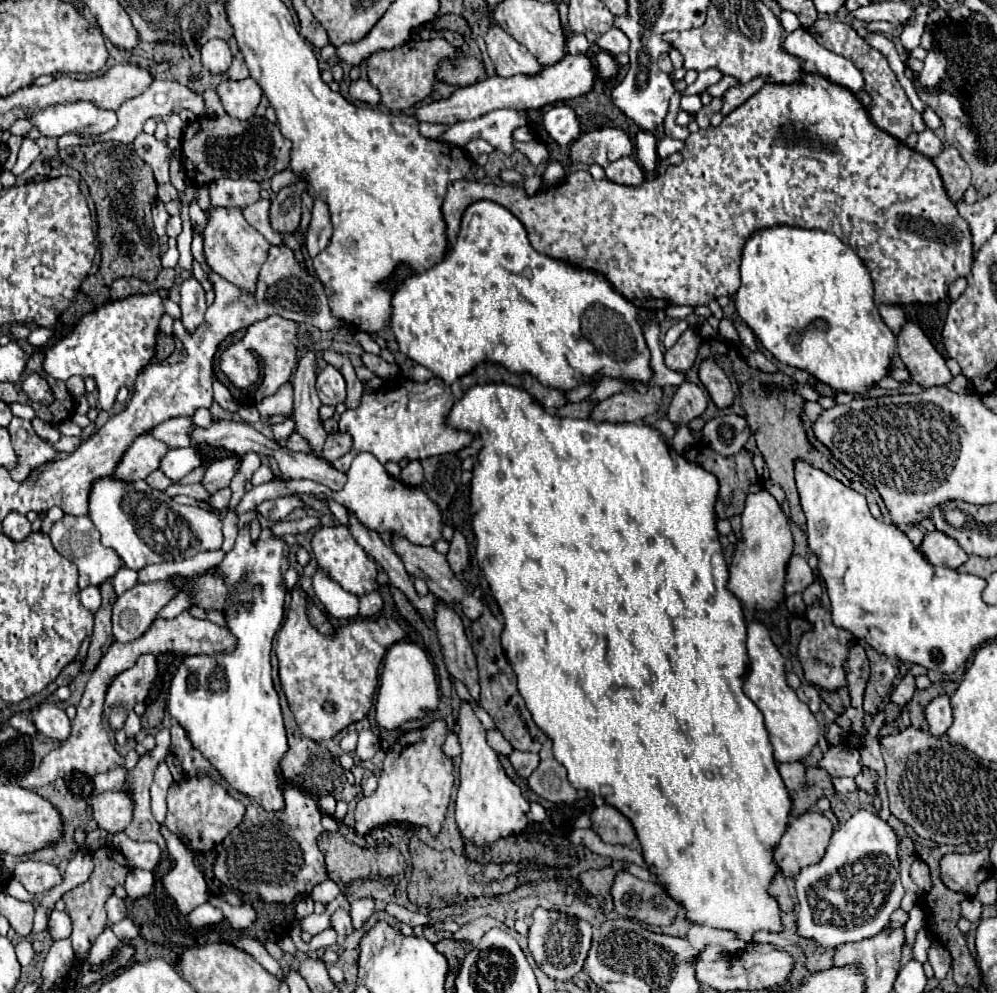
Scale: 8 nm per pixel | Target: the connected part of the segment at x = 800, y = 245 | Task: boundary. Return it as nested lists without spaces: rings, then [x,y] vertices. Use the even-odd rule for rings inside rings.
[[[779,225],[779,227],[769,227],[769,229],[759,229],[757,233],[753,233],[749,237],[749,241],[743,247],[743,261],[741,261],[741,287],[735,293],[735,307],[737,313],[741,315],[741,319],[753,329],[753,333],[759,337],[759,341],[763,343],[763,347],[767,351],[773,353],[773,357],[781,363],[799,367],[809,371],[813,377],[817,377],[819,381],[831,385],[837,391],[845,391],[845,393],[867,393],[877,381],[881,381],[883,377],[889,375],[889,367],[891,367],[891,357],[895,353],[897,347],[897,337],[893,335],[893,331],[883,323],[877,305],[873,303],[873,283],[871,283],[871,275],[865,269],[863,261],[857,257],[857,253],[853,253],[853,249],[849,249],[849,245],[845,245],[841,239],[837,239],[833,233],[829,231],[821,231],[821,229],[801,229],[801,227],[787,227],[787,225]]]

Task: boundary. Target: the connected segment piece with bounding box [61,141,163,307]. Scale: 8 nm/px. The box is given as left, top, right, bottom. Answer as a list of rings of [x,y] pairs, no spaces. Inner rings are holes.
[[[119,141],[111,143],[95,143],[95,145],[79,145],[61,149],[61,159],[69,167],[77,169],[85,179],[91,199],[95,203],[97,214],[97,237],[99,237],[100,252],[103,263],[98,272],[83,281],[81,291],[87,293],[95,307],[103,307],[111,303],[109,285],[119,277],[143,277],[145,281],[153,281],[161,267],[161,251],[159,239],[153,231],[151,207],[157,199],[157,183],[151,167],[133,153],[133,145],[121,145]],[[119,233],[127,233],[127,239],[135,245],[131,255],[121,253]]]

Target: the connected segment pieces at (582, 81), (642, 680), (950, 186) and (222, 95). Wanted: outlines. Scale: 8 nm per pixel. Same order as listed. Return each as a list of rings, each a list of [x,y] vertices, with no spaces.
[[[577,53],[577,55],[567,55],[559,63],[551,67],[543,67],[537,75],[513,75],[509,79],[503,77],[487,77],[483,81],[477,81],[469,87],[457,89],[449,99],[437,101],[431,105],[423,105],[417,109],[417,119],[427,121],[427,123],[459,123],[467,119],[477,119],[481,115],[487,115],[497,109],[541,109],[545,105],[553,105],[557,101],[567,101],[581,97],[593,89],[597,71],[595,65],[591,63],[589,55]]]
[[[505,383],[471,387],[451,409],[449,425],[471,431],[481,439],[483,447],[471,481],[471,521],[477,537],[477,559],[505,617],[501,643],[517,675],[519,691],[537,727],[553,741],[555,759],[567,767],[569,783],[575,789],[587,789],[603,797],[631,821],[649,871],[657,877],[667,895],[687,911],[685,915],[691,923],[733,931],[749,947],[755,945],[755,931],[783,931],[779,903],[767,889],[779,873],[773,851],[787,829],[791,797],[777,771],[763,715],[743,693],[749,663],[745,647],[747,625],[739,599],[727,589],[729,571],[715,529],[713,505],[719,491],[715,475],[673,453],[665,437],[649,425],[613,425],[595,423],[591,419],[553,417],[545,413],[529,393]]]
[[[943,145],[941,153],[933,157],[933,165],[939,169],[949,199],[953,203],[959,203],[971,183],[971,171],[967,163],[961,159],[959,151],[951,145]]]
[[[225,79],[223,83],[217,85],[217,95],[221,99],[223,109],[237,119],[249,119],[255,115],[255,109],[261,101],[261,87],[251,79],[243,81],[229,81]]]

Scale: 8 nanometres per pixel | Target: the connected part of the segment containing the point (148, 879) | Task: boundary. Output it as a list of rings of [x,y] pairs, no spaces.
[[[131,869],[129,877],[125,881],[125,889],[129,899],[137,899],[137,897],[145,897],[151,893],[153,889],[153,873],[151,871],[143,871],[143,869]]]

